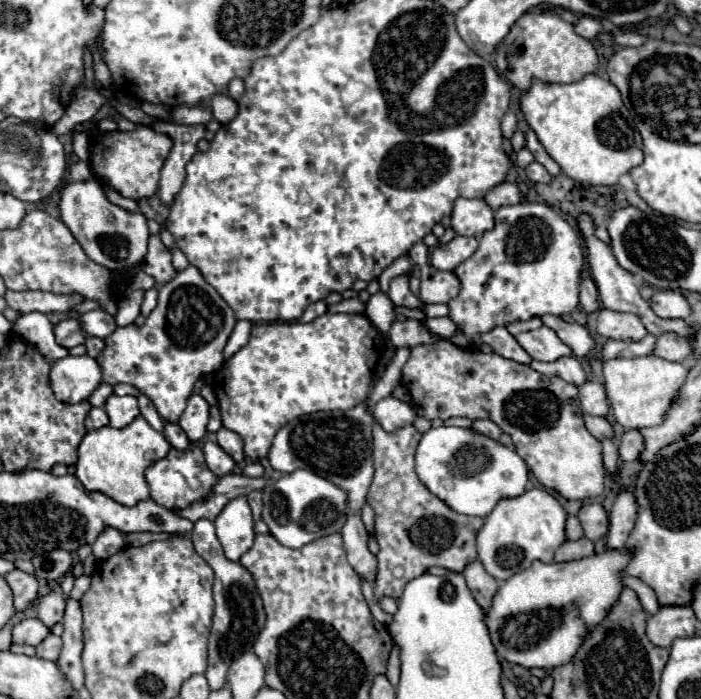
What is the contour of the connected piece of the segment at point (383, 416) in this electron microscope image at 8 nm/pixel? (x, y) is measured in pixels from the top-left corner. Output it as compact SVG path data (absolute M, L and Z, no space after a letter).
M387 396L377 402L377 406L373 408L373 416L385 432L393 432L393 430L403 428L407 424L413 424L415 410L407 402Z

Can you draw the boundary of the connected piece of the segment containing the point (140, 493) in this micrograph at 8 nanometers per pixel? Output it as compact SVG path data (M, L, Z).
M137 416L129 426L117 430L113 426L103 426L87 432L79 446L77 478L87 490L97 490L123 506L135 506L149 498L149 486L145 482L145 470L155 460L161 460L169 452L169 442L161 432L155 432L143 416Z

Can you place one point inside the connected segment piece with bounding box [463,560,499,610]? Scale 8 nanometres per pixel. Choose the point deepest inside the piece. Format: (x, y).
(482, 585)

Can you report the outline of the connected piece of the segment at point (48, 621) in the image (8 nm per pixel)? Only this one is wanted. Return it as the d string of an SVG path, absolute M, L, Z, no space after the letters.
M49 592L43 598L39 598L37 604L37 618L45 624L45 626L53 626L57 622L63 620L63 612L65 612L65 596L61 592Z

